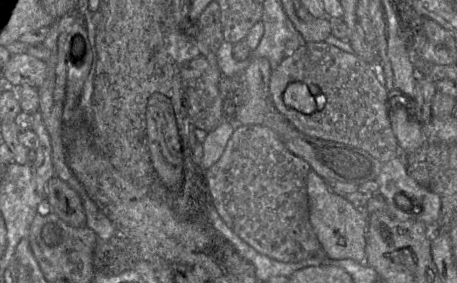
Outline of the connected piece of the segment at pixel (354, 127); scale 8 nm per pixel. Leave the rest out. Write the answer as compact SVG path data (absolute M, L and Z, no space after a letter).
M305 42L272 70L270 100L301 133L369 153L386 163L402 155L390 119L390 95L377 66L323 42Z

